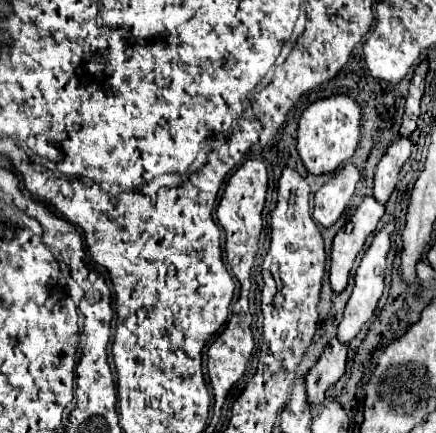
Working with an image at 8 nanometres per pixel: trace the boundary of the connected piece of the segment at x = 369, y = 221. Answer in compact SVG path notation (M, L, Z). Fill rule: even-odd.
M367 196L357 212L351 216L349 224L341 228L333 240L331 248L331 268L329 268L329 282L331 292L341 294L347 286L349 270L355 262L355 256L361 252L367 236L377 228L377 222L385 214L385 208Z

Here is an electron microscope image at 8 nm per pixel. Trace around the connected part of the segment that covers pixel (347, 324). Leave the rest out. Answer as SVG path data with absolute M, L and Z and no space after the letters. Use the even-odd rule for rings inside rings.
M389 222L381 232L377 232L377 236L373 238L369 250L361 258L361 264L359 264L359 268L355 272L355 286L353 286L351 298L349 298L349 302L345 306L345 316L343 316L343 320L339 324L339 330L337 330L337 340L341 344L349 344L359 334L361 326L373 316L373 312L377 308L377 302L379 302L379 298L383 294L383 288L385 288L385 268L387 268L385 256L387 256L389 248L391 248L389 246L389 236L391 236L393 228L395 228L395 222Z

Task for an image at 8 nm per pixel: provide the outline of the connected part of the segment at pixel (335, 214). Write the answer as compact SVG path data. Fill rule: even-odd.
M347 164L341 170L337 170L315 194L313 218L325 228L335 224L347 210L357 182L359 182L359 170L353 164Z

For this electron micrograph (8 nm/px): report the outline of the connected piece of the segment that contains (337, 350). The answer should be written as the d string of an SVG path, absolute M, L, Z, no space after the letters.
M335 338L327 344L325 352L317 360L317 364L309 370L305 386L307 386L307 404L317 408L323 404L327 390L335 386L335 382L345 374L345 358L347 346L339 346Z

